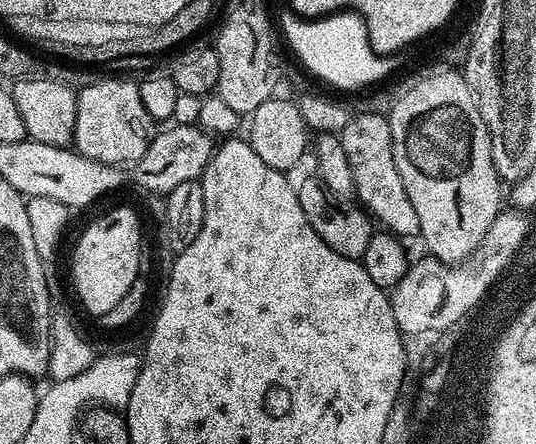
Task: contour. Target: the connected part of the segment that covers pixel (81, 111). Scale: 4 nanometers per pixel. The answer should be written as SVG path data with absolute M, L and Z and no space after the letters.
M107 77L104 81L93 79L89 87L78 90L75 102L75 152L116 167L130 166L142 159L156 135L157 122L151 118L149 111L145 111L141 91L134 80L126 81L123 77Z

